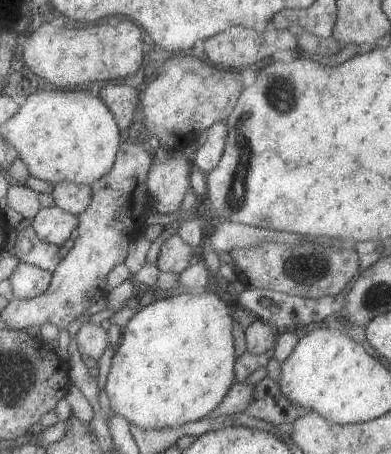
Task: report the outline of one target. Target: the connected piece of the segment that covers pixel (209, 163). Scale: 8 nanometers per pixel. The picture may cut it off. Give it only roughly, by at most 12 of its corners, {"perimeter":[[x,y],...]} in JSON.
{"perimeter":[[221,125],[208,129],[191,163],[205,175],[223,156],[226,134]]}

